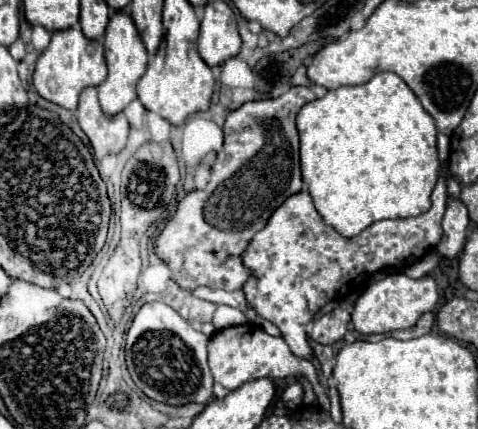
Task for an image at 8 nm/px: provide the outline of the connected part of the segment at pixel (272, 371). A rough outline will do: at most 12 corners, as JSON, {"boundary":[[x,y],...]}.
{"boundary":[[252,323],[208,341],[214,381],[228,391],[260,377],[304,375],[330,411],[312,361]]}

